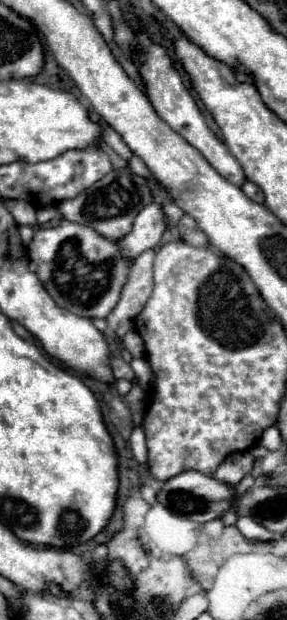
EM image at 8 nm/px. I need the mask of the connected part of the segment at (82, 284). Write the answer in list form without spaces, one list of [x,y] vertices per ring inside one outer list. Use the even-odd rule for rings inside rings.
[[[61,221],[57,229],[37,229],[27,251],[29,259],[39,267],[37,277],[59,307],[81,317],[105,319],[117,305],[129,265],[119,255],[115,241],[101,237],[91,227]]]

